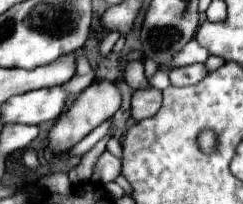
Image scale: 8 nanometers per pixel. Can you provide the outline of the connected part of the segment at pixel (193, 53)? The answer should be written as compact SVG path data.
M193 38L179 54L175 54L175 58L171 58L171 66L161 66L163 70L171 70L171 68L179 68L179 66L189 66L195 62L205 62L209 58L209 52L203 50L197 40Z

